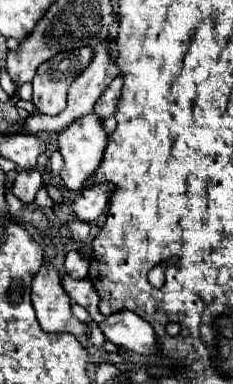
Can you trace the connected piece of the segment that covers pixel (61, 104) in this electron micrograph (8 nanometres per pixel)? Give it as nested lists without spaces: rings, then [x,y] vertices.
[[[90,46],[76,48],[70,52],[60,52],[54,58],[46,60],[34,76],[34,94],[32,102],[38,112],[56,116],[66,108],[68,86],[74,78],[88,66],[90,58],[94,58],[94,50]]]

